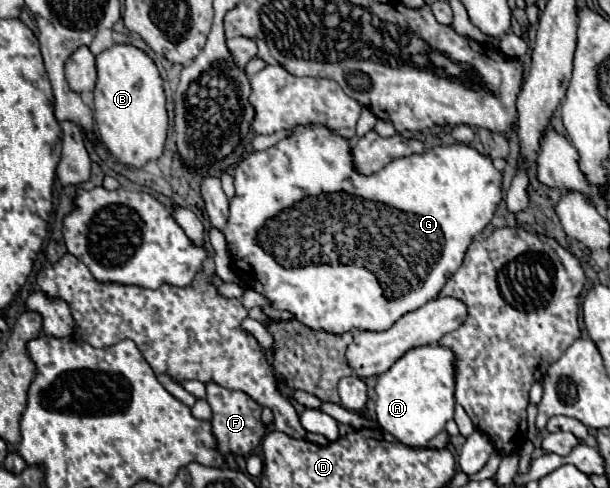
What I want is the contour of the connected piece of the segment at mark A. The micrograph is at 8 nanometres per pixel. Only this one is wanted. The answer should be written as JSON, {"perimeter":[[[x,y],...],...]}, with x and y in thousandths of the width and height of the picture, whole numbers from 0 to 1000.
{"perimeter":[[[713,705],[670,717],[618,779],[615,844],[621,873],[664,914],[697,918],[743,857],[743,791],[743,721],[736,713]]]}

